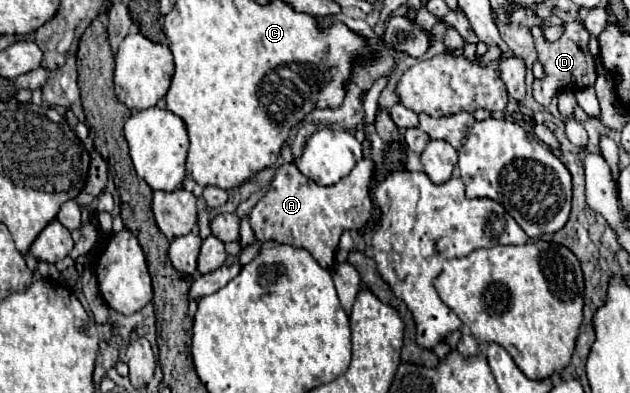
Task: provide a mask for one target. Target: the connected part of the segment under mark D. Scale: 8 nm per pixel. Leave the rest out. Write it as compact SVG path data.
M570 21L562 25L564 33L560 35L558 41L546 41L542 31L534 31L534 45L538 51L538 61L544 65L544 77L534 79L532 83L532 93L534 99L540 105L548 105L556 93L560 91L580 91L584 87L594 85L596 81L596 69L594 69L594 57L588 51L590 43L590 33L586 31L582 21Z

